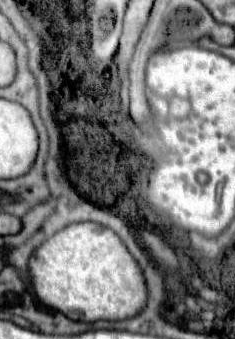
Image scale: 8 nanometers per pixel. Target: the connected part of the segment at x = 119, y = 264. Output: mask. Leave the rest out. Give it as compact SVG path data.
M94 222L70 224L52 238L48 238L30 258L30 278L36 296L50 308L62 312L70 320L96 322L96 320L126 320L134 318L146 306L146 280L138 262L124 248L118 234Z

